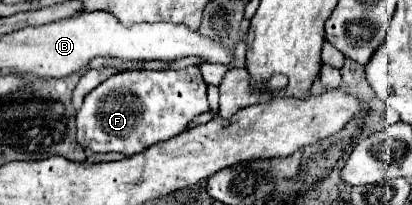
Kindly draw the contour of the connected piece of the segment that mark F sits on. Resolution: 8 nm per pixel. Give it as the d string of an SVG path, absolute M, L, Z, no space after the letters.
M190 65L186 69L168 69L168 71L120 71L108 77L104 83L100 83L96 89L92 89L84 97L84 105L80 107L76 115L78 125L78 143L84 145L90 151L96 153L108 153L116 151L126 157L132 157L140 151L144 151L148 145L168 141L170 137L182 133L194 117L206 113L210 109L206 99L206 83L202 79L202 73L198 65Z

